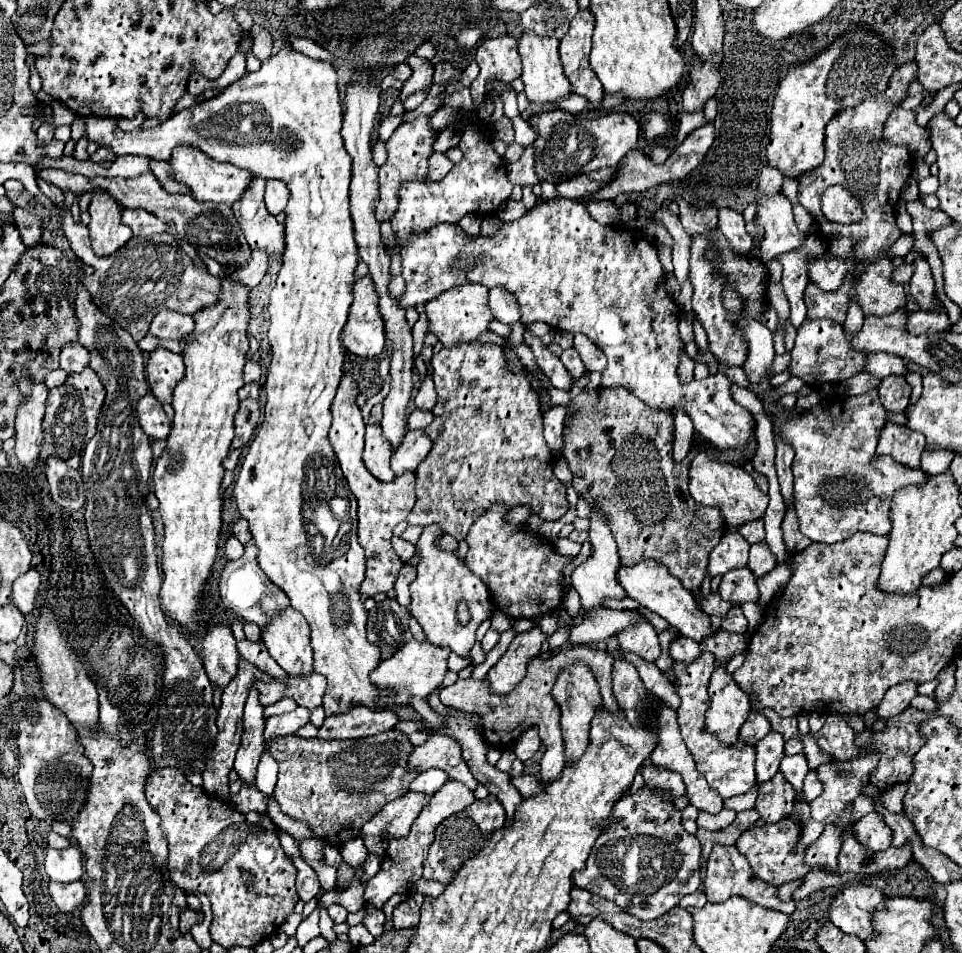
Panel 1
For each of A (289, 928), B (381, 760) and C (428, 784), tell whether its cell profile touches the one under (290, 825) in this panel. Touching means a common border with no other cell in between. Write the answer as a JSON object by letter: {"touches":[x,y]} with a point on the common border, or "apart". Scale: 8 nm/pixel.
{"A":"apart","B":{"touches":[292,817]},"C":"apart"}

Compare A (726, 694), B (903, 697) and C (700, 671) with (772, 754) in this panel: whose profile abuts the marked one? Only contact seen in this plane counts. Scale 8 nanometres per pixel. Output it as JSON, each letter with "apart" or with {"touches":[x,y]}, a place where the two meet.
{"A":"apart","B":"apart","C":{"touches":[754,765]}}

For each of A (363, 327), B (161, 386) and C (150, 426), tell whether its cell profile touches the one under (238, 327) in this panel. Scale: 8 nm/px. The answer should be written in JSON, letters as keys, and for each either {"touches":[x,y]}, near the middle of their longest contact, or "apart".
{"A":"apart","B":{"touches":[181,376]},"C":{"touches":[169,430]}}

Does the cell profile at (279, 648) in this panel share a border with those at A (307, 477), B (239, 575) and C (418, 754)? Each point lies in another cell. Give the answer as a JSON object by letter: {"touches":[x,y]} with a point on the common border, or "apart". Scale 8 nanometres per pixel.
{"A":{"touches":[309,633]},"B":{"touches":[273,614]},"C":"apart"}

